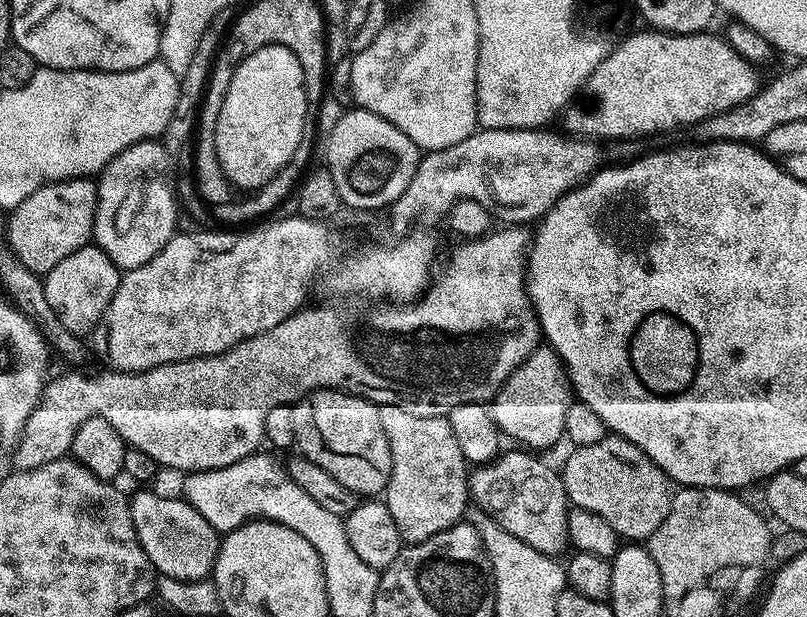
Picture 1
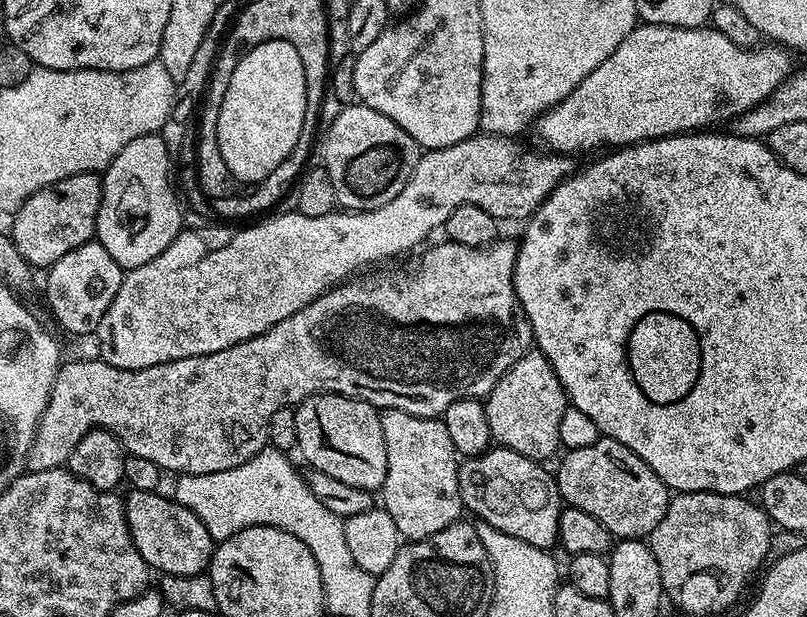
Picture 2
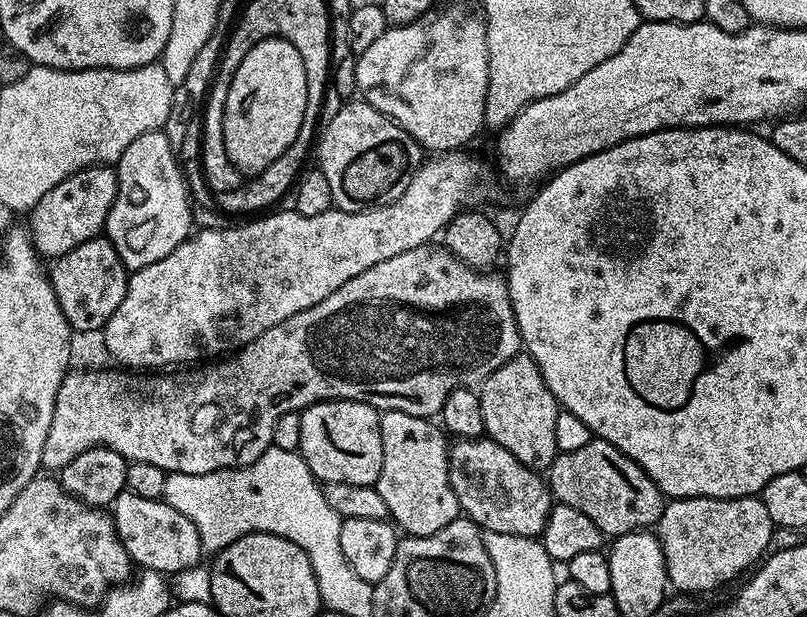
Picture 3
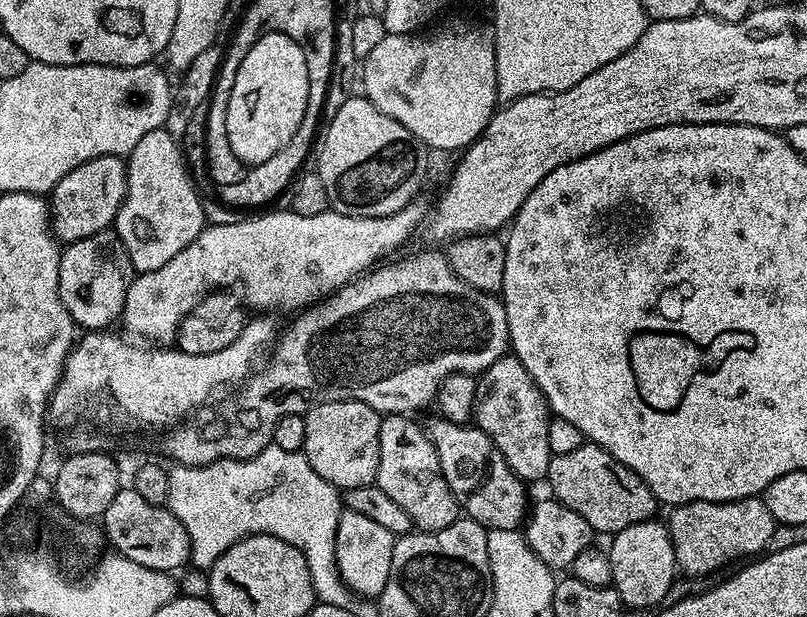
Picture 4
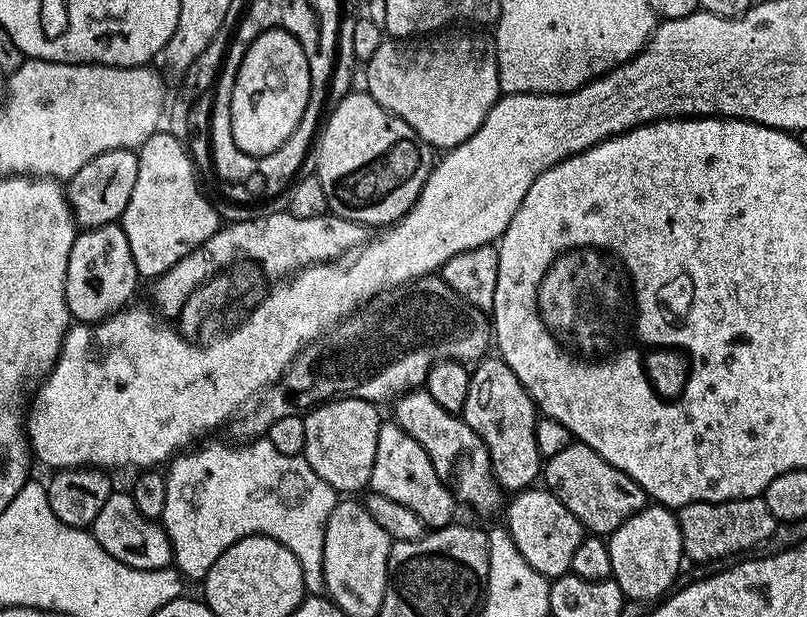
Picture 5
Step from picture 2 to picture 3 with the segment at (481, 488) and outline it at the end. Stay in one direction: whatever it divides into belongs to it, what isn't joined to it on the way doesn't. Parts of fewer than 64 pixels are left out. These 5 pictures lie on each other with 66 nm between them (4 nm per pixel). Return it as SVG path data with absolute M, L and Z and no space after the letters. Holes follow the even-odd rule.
M460 438L449 447L448 469L450 486L460 503L460 511L467 519L479 524L484 532L514 534L515 536L539 537L548 525L548 515L552 513L554 497L547 479L537 469L527 468L510 450L498 446L498 442L487 438Z

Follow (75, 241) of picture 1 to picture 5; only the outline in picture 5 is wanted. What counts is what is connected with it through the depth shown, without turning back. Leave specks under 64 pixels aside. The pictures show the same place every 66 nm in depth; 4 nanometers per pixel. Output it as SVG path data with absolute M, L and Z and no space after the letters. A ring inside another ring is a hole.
M131 148L106 150L106 154L90 158L90 162L86 162L78 174L66 181L68 206L77 225L85 229L117 223L124 215L126 202L130 202L134 178L138 178L138 158Z

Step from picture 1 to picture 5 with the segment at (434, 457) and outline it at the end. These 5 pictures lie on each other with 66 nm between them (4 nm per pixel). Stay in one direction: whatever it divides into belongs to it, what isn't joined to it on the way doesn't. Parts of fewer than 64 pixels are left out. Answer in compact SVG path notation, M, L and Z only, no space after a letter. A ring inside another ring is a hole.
M394 422L381 423L378 430L378 450L374 450L370 488L406 506L406 510L414 510L414 514L418 514L418 518L422 518L424 524L432 530L453 523L455 516L452 515L458 509L452 489L442 482L442 478L438 478L438 470L434 470L434 462L426 450L422 450L422 446L418 446L418 442L414 442L414 438L410 438L410 434L406 434L406 430Z

